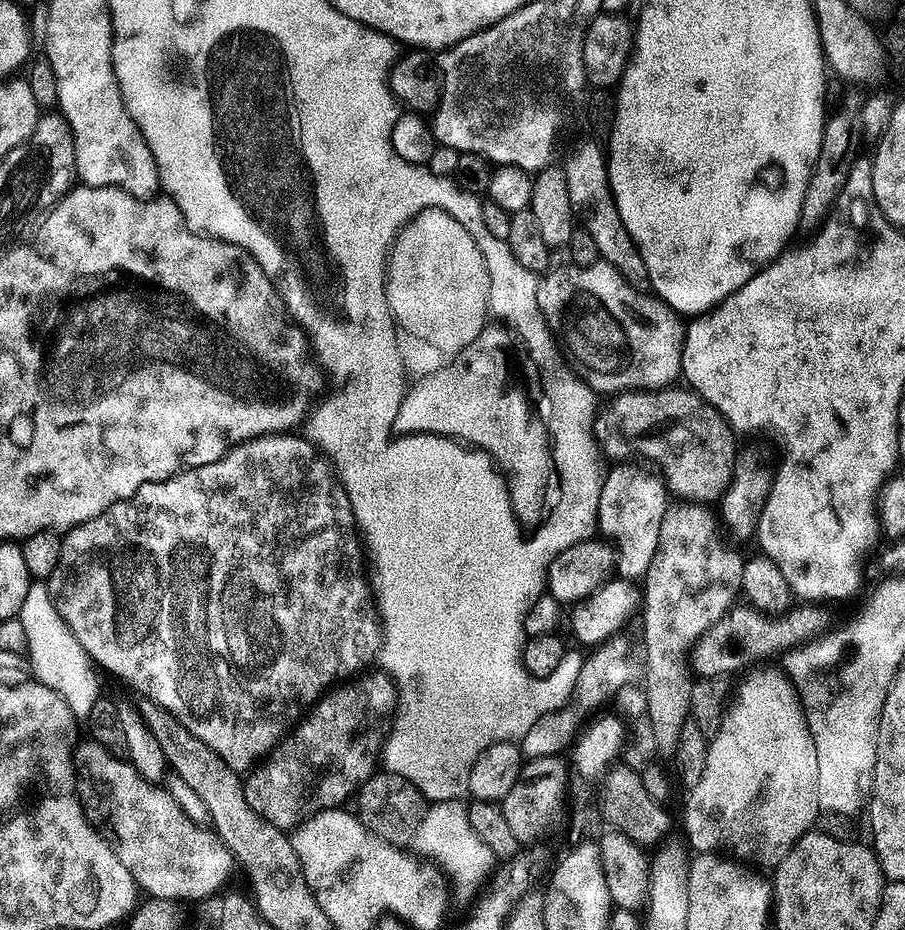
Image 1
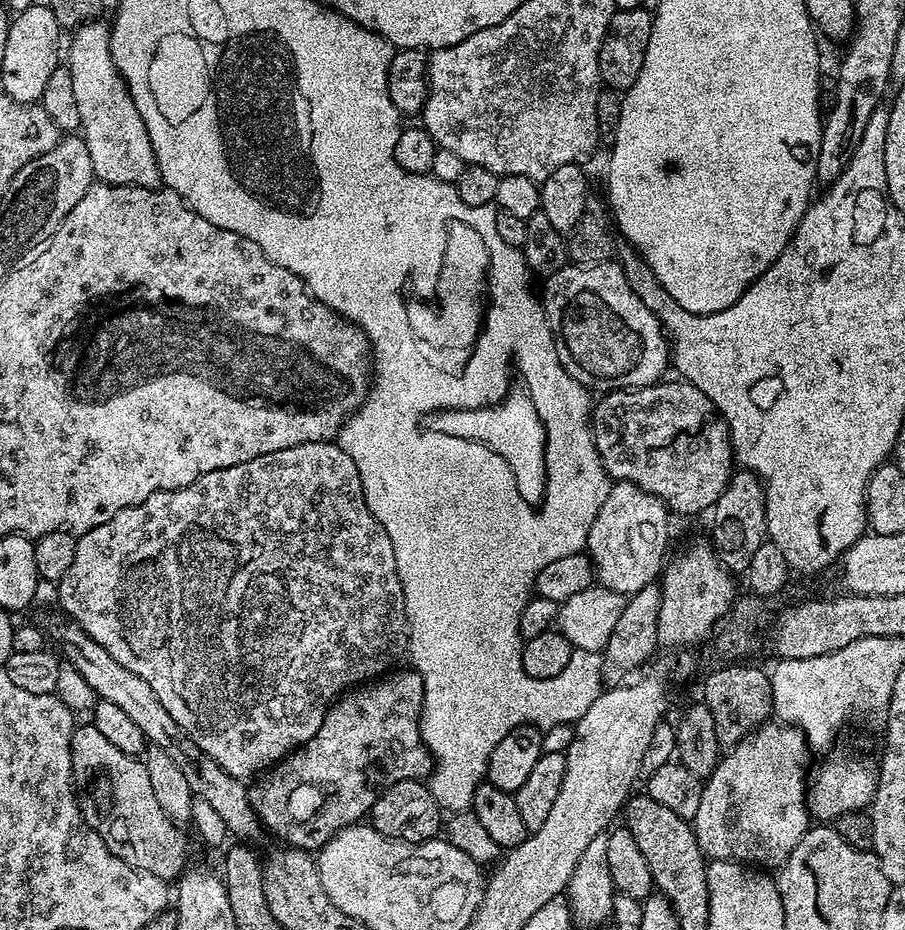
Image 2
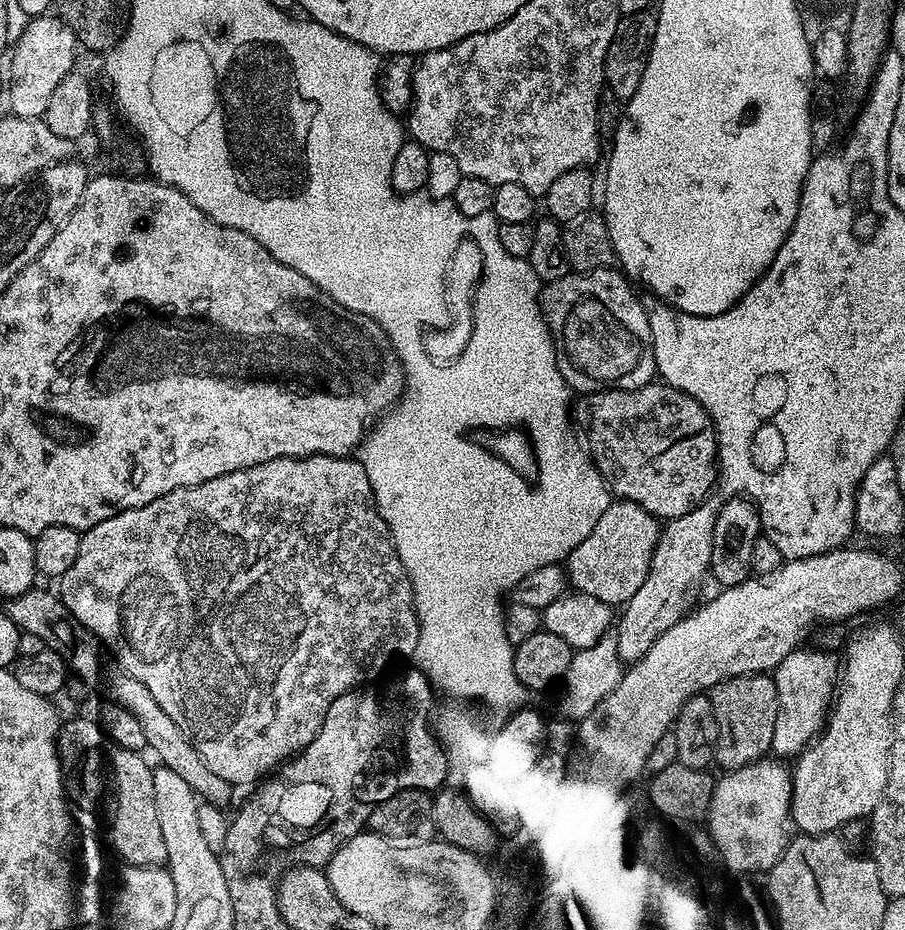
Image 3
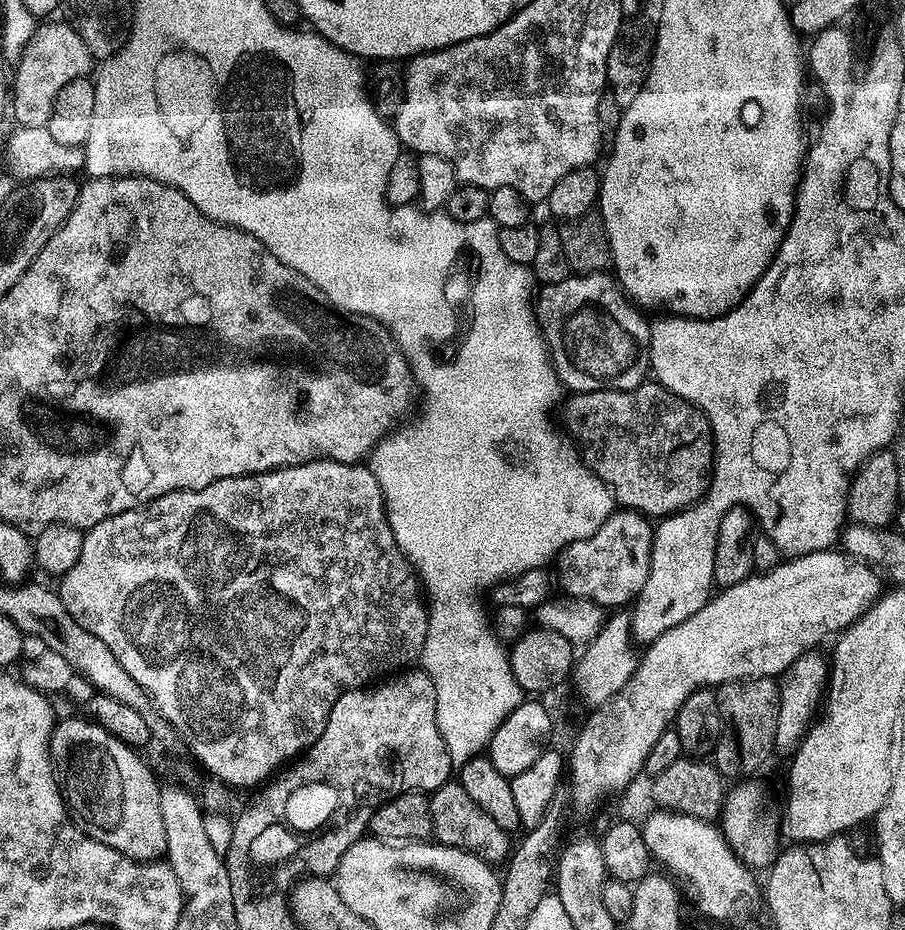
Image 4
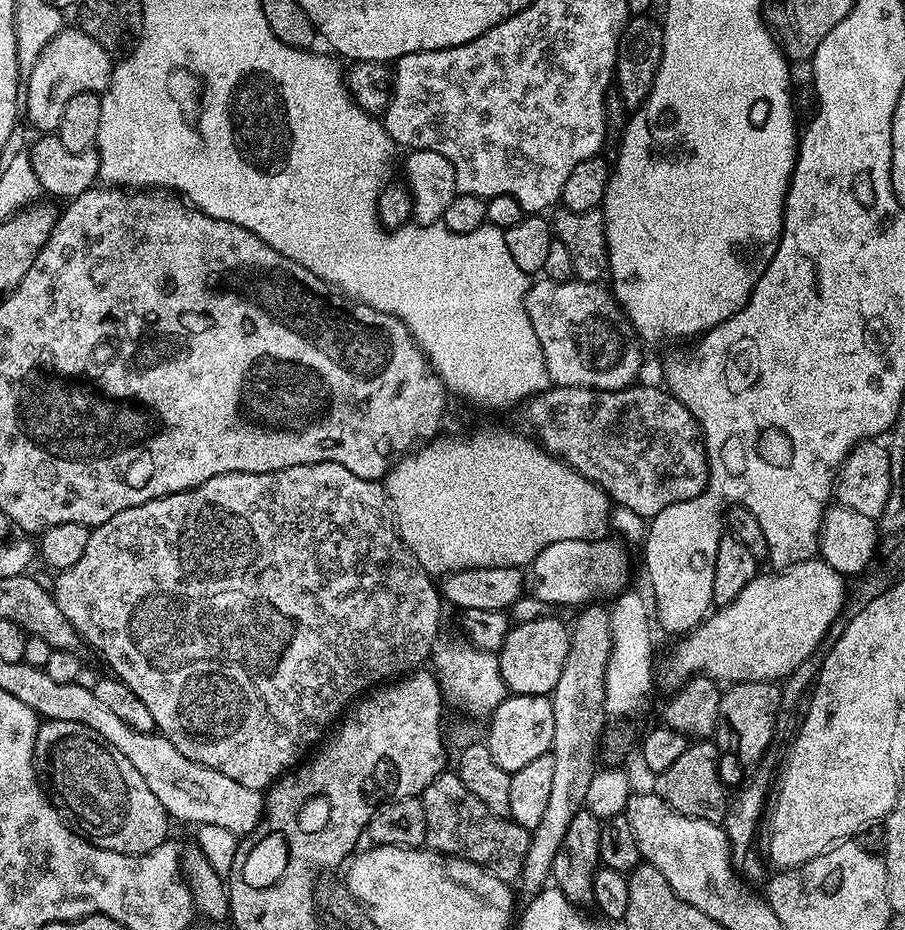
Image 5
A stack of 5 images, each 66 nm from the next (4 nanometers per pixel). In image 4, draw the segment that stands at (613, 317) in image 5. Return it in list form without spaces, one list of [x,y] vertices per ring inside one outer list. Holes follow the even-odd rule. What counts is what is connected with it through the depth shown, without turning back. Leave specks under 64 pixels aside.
[[[607,271],[573,274],[557,284],[543,285],[535,297],[534,311],[536,322],[540,326],[540,334],[550,349],[552,367],[555,368],[561,385],[569,393],[593,392],[594,390],[625,392],[645,383],[646,373],[650,368],[648,362],[649,321],[647,319],[644,321],[640,317],[641,309],[624,295],[624,289]]]

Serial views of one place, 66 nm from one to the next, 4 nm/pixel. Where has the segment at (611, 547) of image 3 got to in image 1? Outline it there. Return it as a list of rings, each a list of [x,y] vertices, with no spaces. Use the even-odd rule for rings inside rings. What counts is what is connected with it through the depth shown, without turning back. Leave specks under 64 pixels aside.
[[[626,462],[617,463],[603,477],[602,498],[598,498],[598,532],[614,549],[614,568],[623,579],[639,581],[656,558],[662,520],[670,503],[663,479]]]

